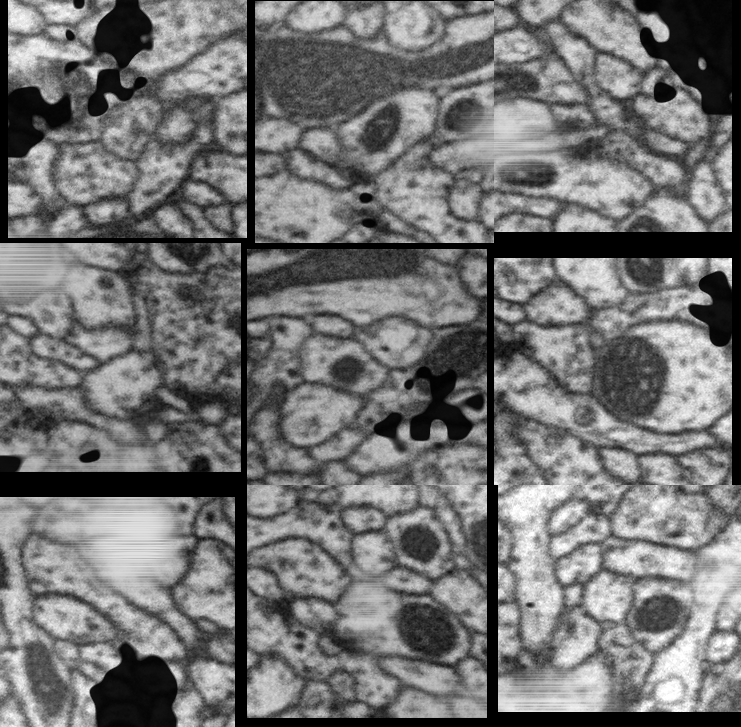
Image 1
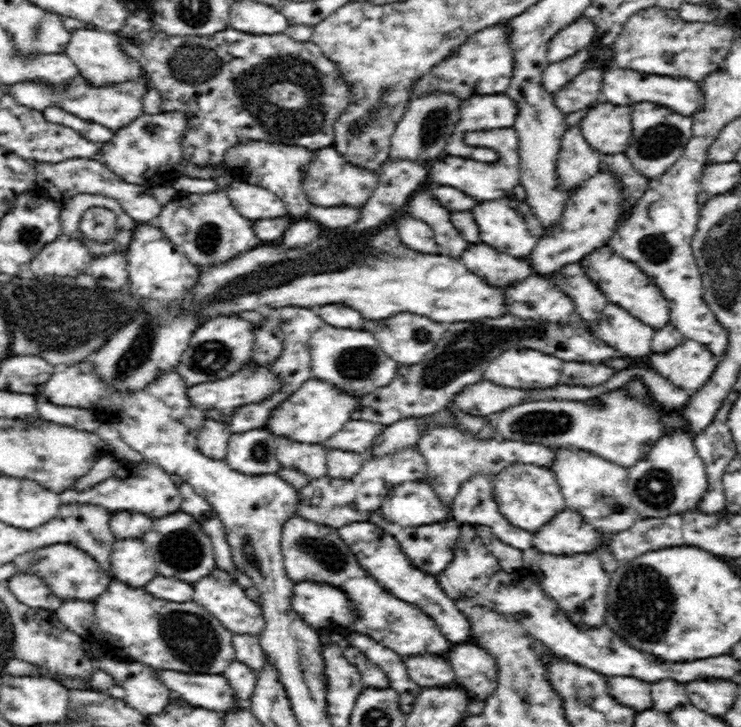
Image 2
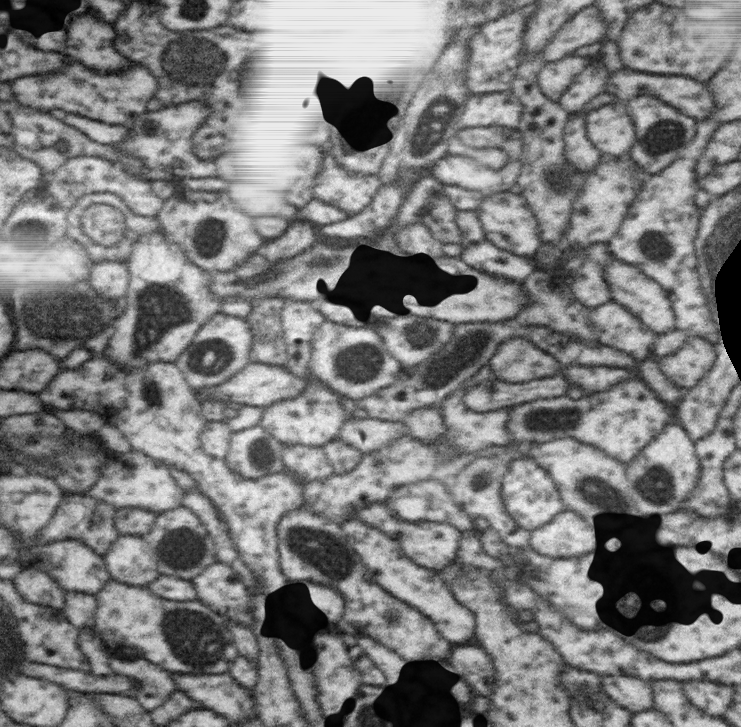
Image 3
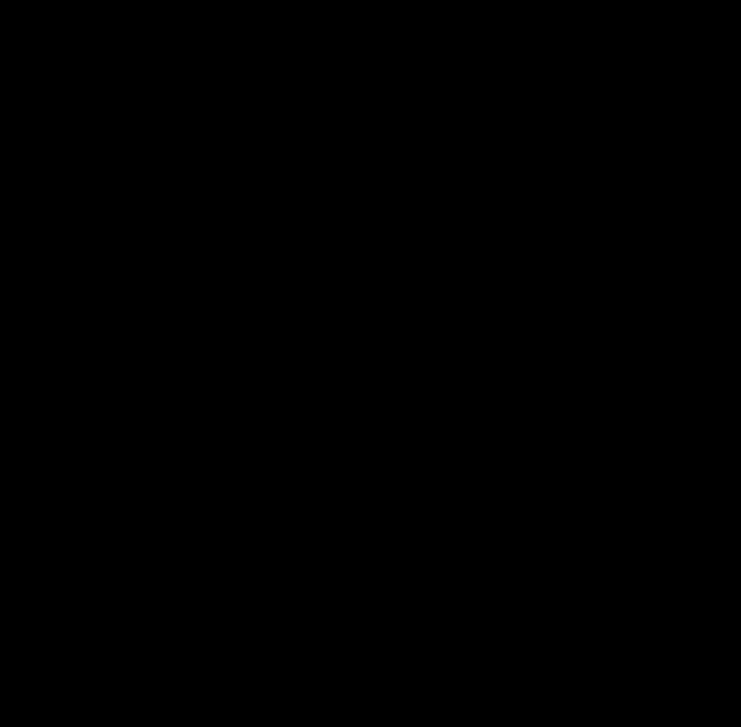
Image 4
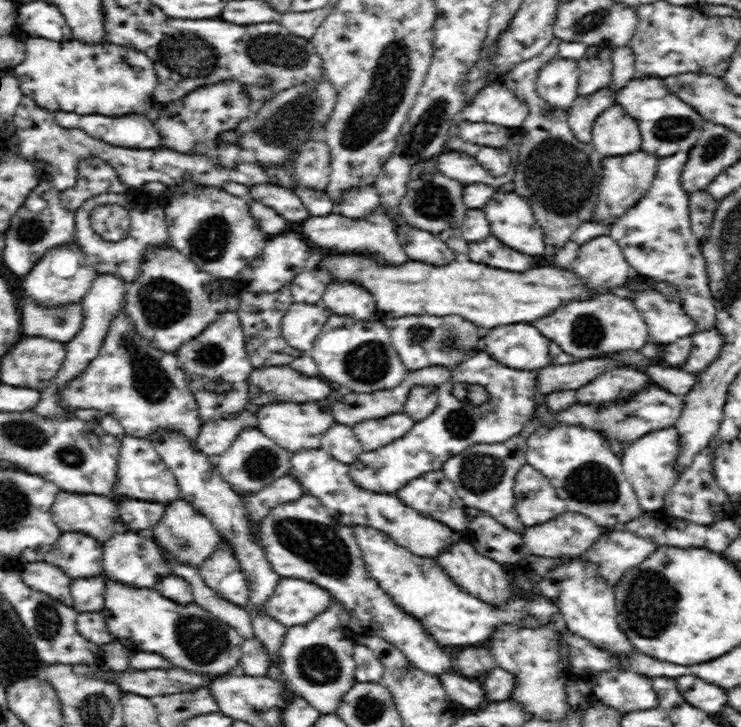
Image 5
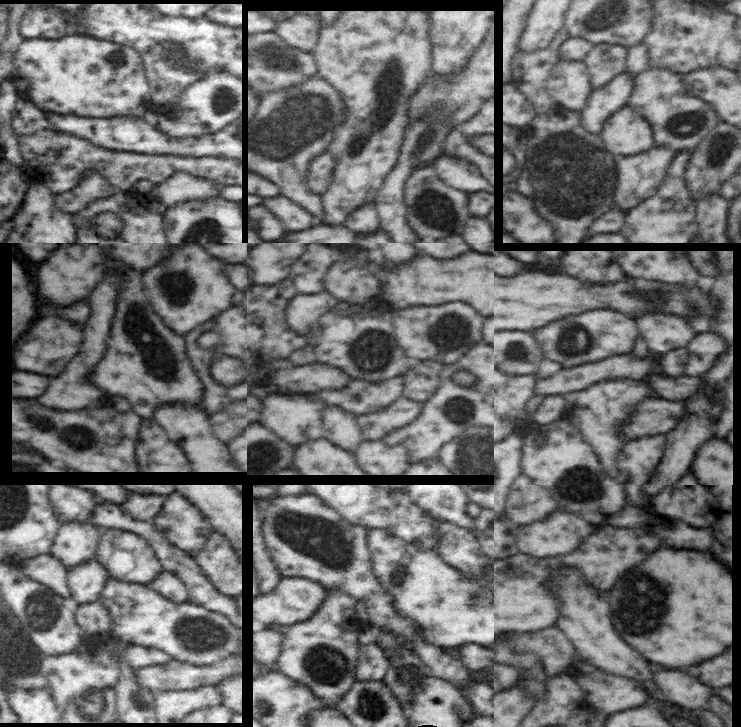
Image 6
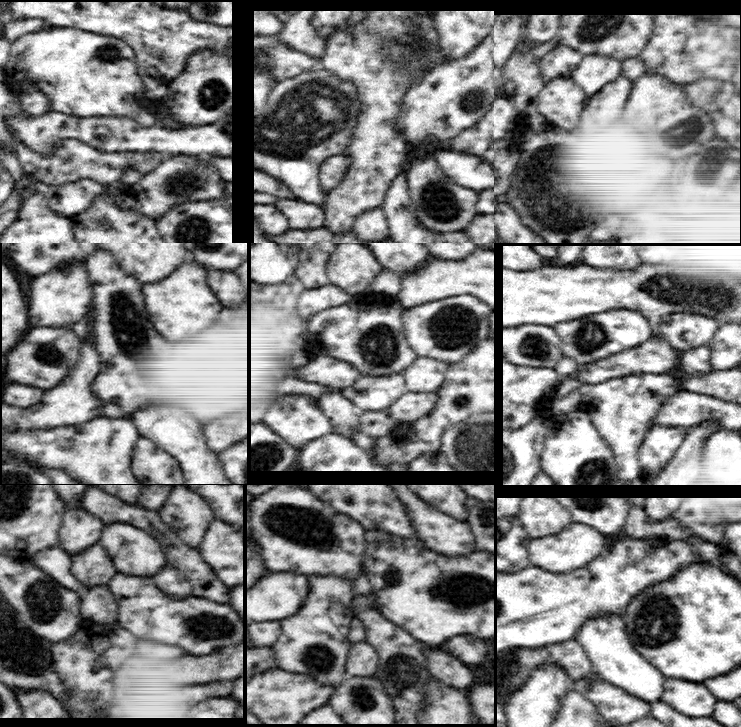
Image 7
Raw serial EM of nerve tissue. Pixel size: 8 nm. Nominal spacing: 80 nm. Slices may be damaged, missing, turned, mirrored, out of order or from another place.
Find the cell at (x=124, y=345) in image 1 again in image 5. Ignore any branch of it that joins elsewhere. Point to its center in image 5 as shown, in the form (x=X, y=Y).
(x=93, y=79)

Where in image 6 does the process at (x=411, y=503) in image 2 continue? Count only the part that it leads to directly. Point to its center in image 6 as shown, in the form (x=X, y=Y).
(x=436, y=492)

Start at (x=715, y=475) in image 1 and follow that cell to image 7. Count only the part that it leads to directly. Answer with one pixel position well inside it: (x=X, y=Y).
(x=689, y=698)

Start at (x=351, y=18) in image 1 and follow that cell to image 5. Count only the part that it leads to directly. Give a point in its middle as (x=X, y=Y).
(x=106, y=298)

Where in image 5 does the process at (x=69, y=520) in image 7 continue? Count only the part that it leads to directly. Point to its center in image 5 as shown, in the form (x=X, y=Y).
(x=80, y=555)

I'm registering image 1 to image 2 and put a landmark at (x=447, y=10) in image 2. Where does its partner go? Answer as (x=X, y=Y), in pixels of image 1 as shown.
(x=207, y=5)

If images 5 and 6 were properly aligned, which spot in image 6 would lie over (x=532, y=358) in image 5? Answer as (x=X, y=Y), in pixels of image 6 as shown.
(x=523, y=366)

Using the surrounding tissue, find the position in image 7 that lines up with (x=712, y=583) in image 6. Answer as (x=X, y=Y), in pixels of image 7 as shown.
(x=724, y=596)

